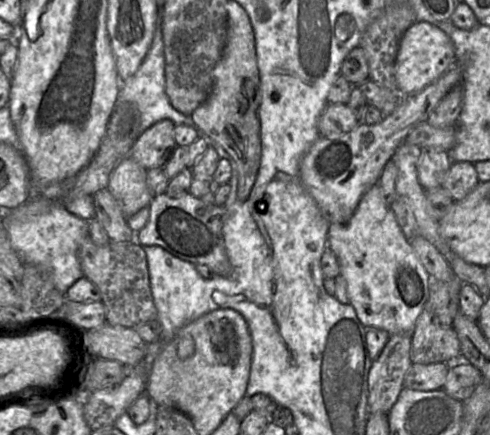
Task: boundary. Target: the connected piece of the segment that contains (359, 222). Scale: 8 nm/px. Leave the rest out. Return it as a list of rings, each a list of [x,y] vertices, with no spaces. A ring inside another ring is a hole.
[[[379,184],[372,186],[360,199],[351,218],[344,223],[330,223],[327,246],[336,255],[340,275],[347,283],[347,295],[360,322],[366,327],[385,330],[390,335],[412,333],[429,298],[429,274],[402,232],[395,214],[381,195]]]

